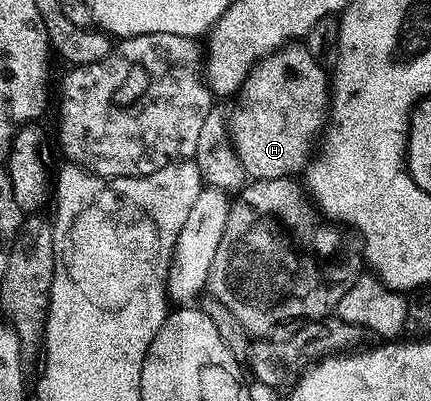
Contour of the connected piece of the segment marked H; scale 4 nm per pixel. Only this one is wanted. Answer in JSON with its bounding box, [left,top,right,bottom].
[231,47,331,180]

